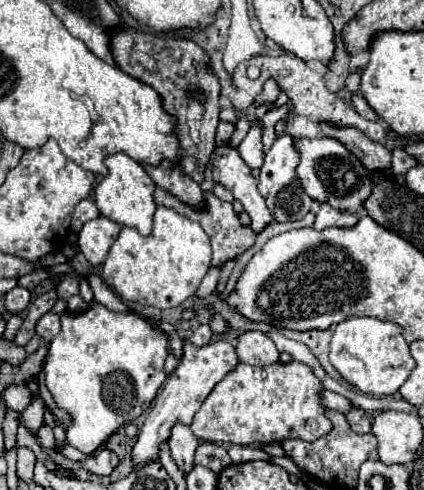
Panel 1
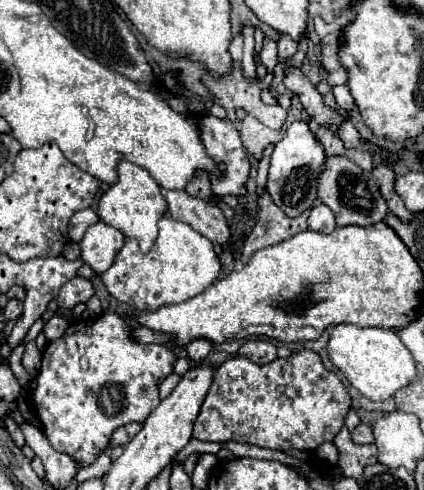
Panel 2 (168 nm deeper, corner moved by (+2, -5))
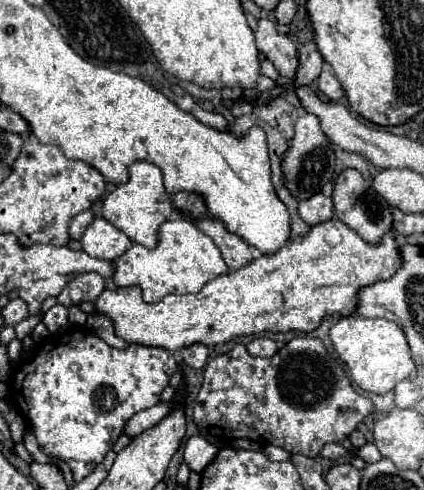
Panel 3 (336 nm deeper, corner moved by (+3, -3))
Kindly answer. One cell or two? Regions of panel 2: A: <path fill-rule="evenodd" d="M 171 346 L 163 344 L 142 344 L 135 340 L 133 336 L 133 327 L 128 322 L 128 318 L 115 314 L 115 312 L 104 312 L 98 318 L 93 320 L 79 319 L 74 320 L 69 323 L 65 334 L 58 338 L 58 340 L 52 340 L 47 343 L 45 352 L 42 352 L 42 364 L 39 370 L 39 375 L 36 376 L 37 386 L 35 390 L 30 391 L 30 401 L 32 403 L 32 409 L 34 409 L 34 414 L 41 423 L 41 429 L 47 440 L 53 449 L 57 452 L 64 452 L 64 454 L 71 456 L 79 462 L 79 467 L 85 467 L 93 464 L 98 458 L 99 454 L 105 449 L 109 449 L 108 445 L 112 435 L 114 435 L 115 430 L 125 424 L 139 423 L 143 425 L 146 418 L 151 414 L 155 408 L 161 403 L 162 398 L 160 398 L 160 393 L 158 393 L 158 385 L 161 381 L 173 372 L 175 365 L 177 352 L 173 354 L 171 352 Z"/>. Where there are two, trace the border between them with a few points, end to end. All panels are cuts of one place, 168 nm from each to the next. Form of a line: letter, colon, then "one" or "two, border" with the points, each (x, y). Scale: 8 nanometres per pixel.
A: one

